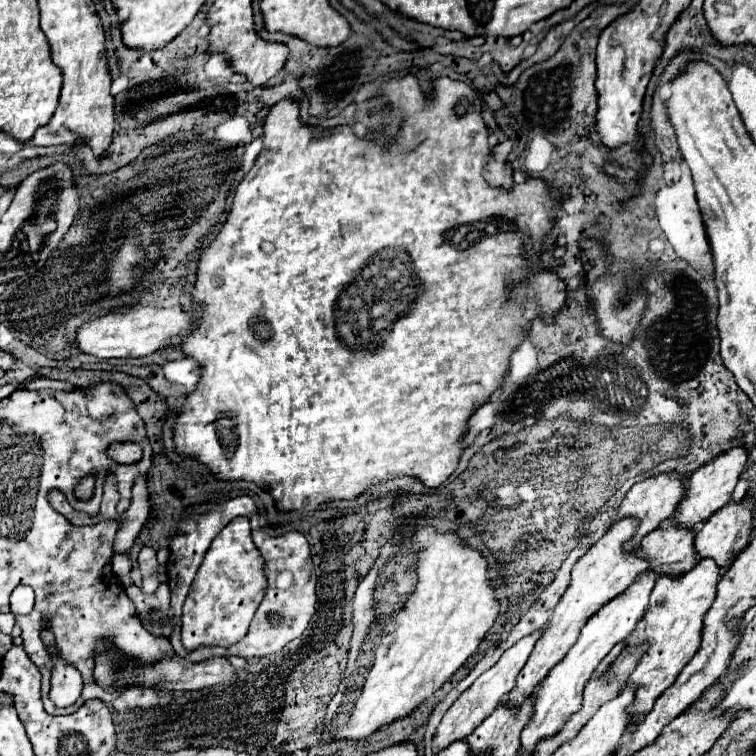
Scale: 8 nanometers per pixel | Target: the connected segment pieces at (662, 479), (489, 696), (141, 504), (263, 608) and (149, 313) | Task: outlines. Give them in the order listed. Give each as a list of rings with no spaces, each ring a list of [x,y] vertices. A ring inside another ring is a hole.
[[[655,475],[651,479],[645,479],[645,481],[639,481],[635,483],[629,493],[625,495],[625,499],[621,501],[621,505],[617,507],[617,517],[615,519],[625,519],[625,517],[635,517],[639,519],[639,527],[637,527],[637,533],[633,535],[631,541],[625,543],[625,551],[633,551],[639,547],[641,539],[655,531],[665,519],[673,517],[675,515],[675,509],[677,509],[677,499],[683,497],[683,491],[685,491],[685,483],[687,479],[681,477],[681,475]]]
[[[535,631],[535,633],[527,635],[527,637],[523,637],[521,641],[517,641],[511,649],[507,649],[507,651],[503,653],[503,657],[501,657],[489,671],[485,671],[485,673],[449,707],[449,711],[445,713],[445,717],[443,717],[443,721],[439,723],[437,733],[435,733],[435,737],[433,737],[433,743],[431,743],[433,753],[443,751],[445,747],[449,747],[449,745],[455,743],[455,741],[467,739],[467,735],[471,735],[471,731],[475,731],[475,727],[477,727],[479,723],[483,723],[483,721],[495,711],[495,707],[505,699],[507,691],[511,691],[511,687],[515,685],[515,675],[519,675],[519,671],[523,669],[523,663],[527,661],[527,655],[533,651],[533,645],[535,645],[535,641],[539,639],[539,633],[541,633],[541,631]]]
[[[139,477],[133,487],[133,503],[119,517],[119,531],[113,543],[115,553],[127,553],[133,547],[133,541],[141,531],[143,523],[147,521],[147,517],[149,517],[149,495],[147,495],[145,477]]]
[[[257,529],[257,535],[263,537],[267,589],[265,589],[265,597],[263,597],[263,601],[261,601],[261,605],[259,605],[259,609],[251,621],[247,635],[239,643],[235,643],[227,649],[223,649],[223,647],[197,647],[193,651],[187,651],[181,643],[181,627],[177,623],[177,627],[171,635],[171,645],[179,657],[199,661],[199,659],[207,659],[211,655],[225,655],[225,651],[229,655],[239,655],[243,659],[265,657],[265,655],[281,651],[289,641],[293,641],[295,637],[299,637],[307,629],[307,625],[315,613],[315,601],[317,601],[317,595],[315,595],[317,575],[313,569],[307,539],[297,531],[291,531],[291,533],[281,535],[281,537],[271,537],[265,529]]]
[[[179,305],[169,309],[135,307],[127,313],[109,313],[83,323],[81,327],[77,327],[75,343],[83,353],[95,355],[99,359],[145,357],[161,349],[161,343],[167,343],[171,337],[179,335],[187,327],[189,327],[189,315]]]

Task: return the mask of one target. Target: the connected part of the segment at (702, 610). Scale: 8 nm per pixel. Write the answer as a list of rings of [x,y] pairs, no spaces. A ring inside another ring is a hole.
[[[703,559],[697,563],[697,567],[687,571],[683,579],[657,579],[643,619],[635,625],[633,633],[625,639],[627,645],[647,643],[647,649],[641,655],[637,667],[625,681],[625,687],[627,685],[635,687],[635,699],[627,707],[629,723],[639,723],[639,719],[643,719],[653,709],[655,699],[675,683],[681,669],[689,663],[689,659],[699,649],[703,617],[715,599],[719,575],[721,571],[717,569],[715,561]]]

